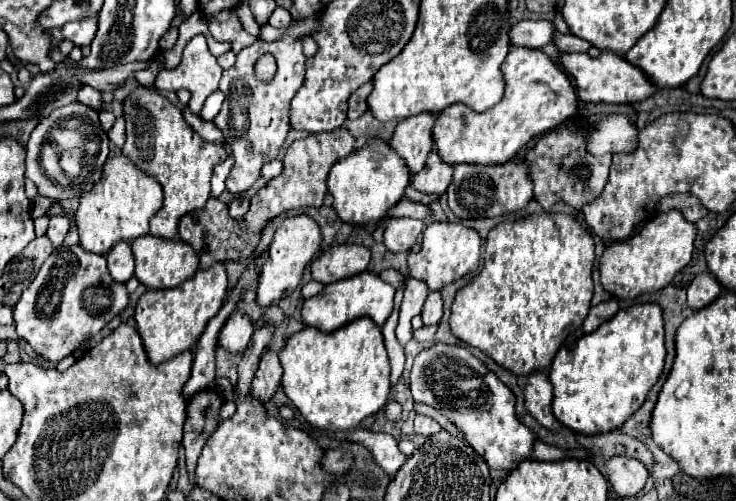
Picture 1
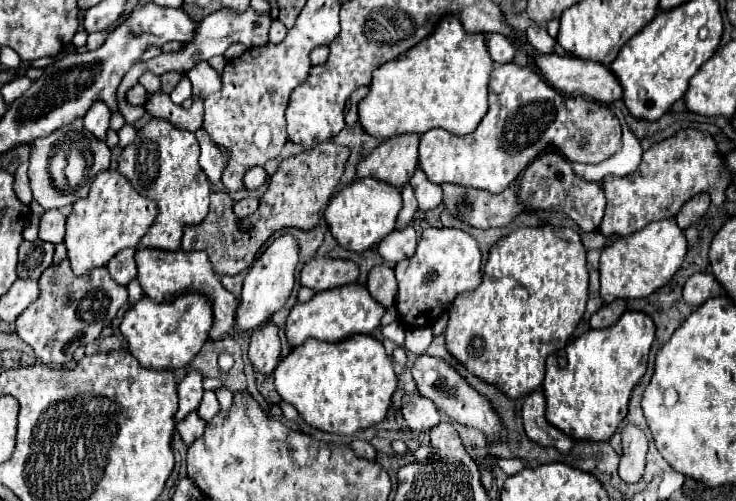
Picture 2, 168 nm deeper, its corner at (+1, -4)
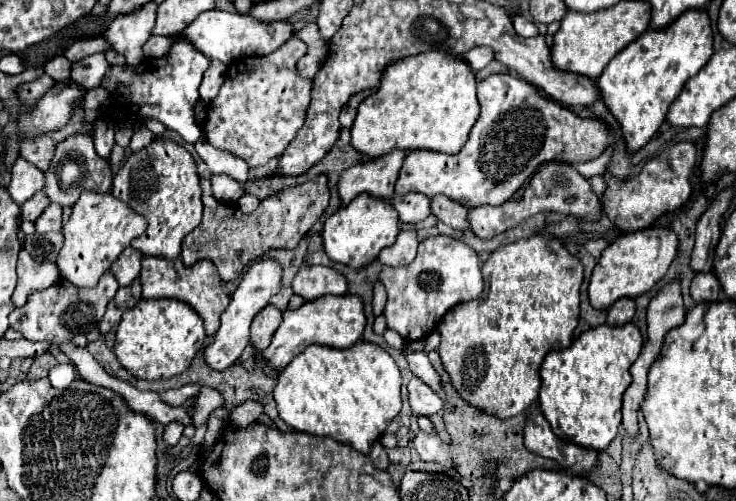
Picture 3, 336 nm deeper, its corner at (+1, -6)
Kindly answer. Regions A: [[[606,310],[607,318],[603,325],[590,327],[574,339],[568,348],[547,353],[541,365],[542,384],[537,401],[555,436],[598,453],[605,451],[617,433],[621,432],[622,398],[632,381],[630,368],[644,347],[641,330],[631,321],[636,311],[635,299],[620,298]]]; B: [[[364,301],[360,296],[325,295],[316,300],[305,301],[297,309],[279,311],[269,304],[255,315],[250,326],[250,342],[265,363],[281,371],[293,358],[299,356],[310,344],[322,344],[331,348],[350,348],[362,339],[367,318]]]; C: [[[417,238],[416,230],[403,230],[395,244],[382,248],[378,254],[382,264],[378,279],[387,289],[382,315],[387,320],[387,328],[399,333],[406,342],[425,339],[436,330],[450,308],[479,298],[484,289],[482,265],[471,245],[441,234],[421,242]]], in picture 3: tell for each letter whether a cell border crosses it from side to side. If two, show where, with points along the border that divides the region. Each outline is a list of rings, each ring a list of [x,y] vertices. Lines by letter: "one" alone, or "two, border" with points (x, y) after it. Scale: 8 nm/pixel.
A: two, border (631, 322), (627, 321), (614, 326), (604, 323)
B: two, border (282, 311), (280, 324), (272, 335), (270, 343), (260, 355)
C: two, border (420, 242), (417, 245), (415, 257), (409, 263), (398, 266), (382, 265)

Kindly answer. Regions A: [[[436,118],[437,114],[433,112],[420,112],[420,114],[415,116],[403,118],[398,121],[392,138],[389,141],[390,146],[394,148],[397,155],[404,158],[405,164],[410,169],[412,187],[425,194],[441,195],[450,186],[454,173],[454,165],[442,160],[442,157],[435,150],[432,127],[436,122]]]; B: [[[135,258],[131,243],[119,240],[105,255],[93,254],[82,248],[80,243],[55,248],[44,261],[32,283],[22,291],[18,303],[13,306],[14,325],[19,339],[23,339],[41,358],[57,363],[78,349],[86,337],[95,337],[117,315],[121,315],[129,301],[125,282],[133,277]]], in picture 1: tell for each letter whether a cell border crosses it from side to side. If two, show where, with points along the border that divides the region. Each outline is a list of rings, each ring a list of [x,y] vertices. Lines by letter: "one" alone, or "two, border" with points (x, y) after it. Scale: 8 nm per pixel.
A: two, border (434, 149), (427, 155), (423, 166), (412, 176)
B: two, border (105, 255), (104, 258), (109, 274), (117, 281), (124, 283)

